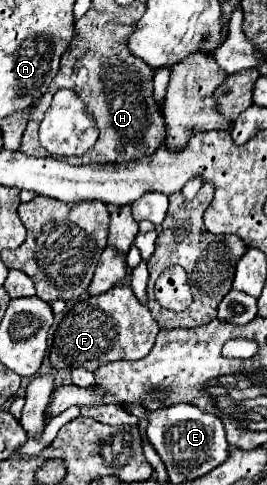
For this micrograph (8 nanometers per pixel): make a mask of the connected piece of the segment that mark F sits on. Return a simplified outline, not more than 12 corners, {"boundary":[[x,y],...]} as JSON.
{"boundary":[[129,286],[79,300],[51,366],[139,360],[159,324]]}

